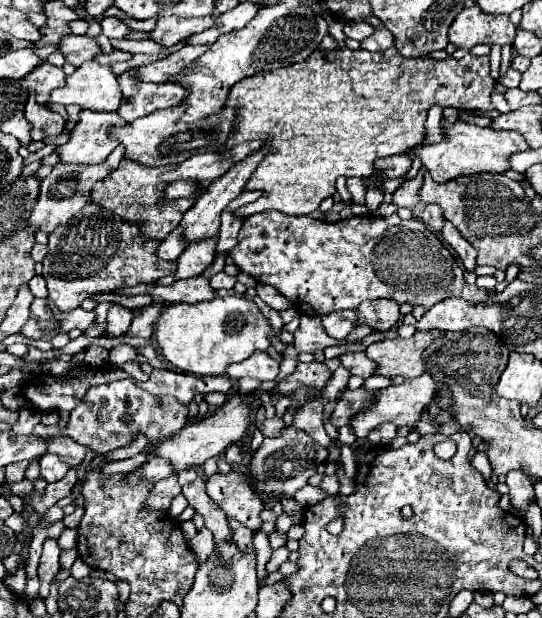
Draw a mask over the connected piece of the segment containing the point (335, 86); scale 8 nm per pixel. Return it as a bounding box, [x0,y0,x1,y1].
[227,46,495,216]

